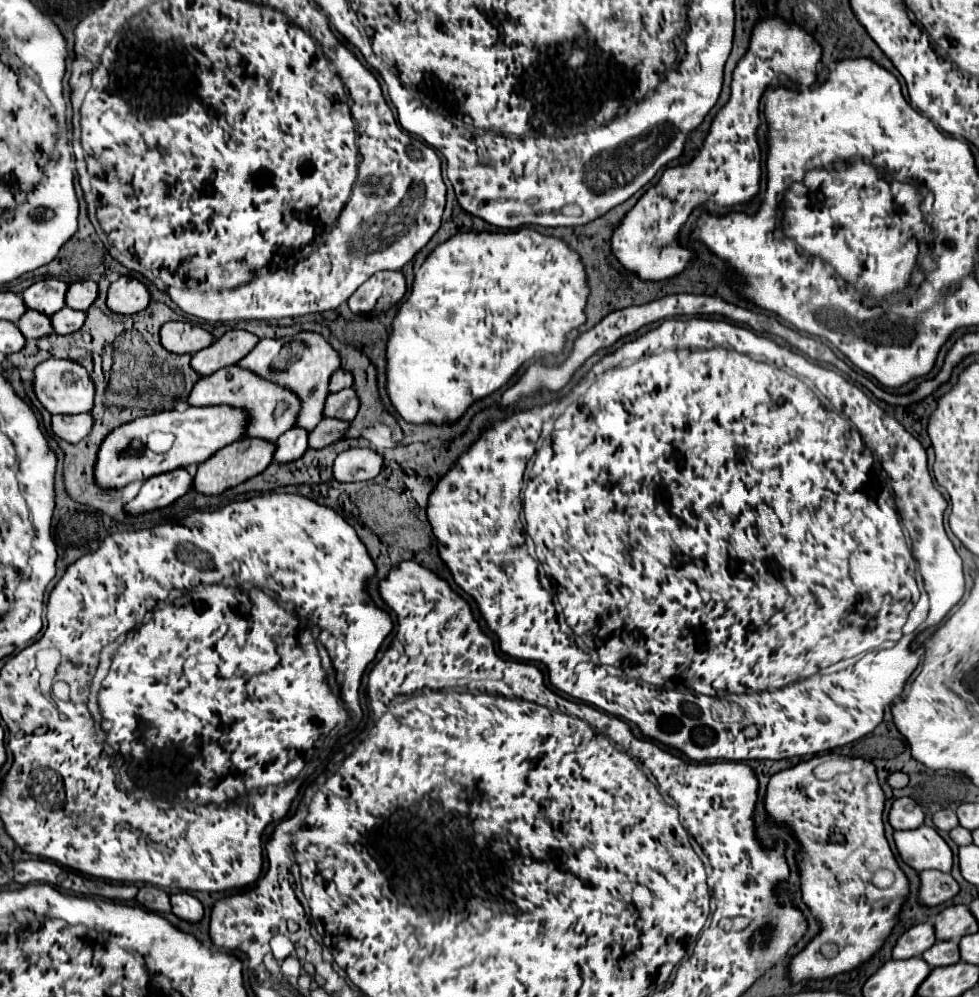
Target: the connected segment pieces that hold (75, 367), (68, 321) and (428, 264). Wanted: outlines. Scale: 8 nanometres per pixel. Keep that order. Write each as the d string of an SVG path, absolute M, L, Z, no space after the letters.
M45 360L33 370L33 392L49 414L81 414L93 408L95 386L81 364L73 360Z
M61 308L57 314L51 316L51 320L53 320L53 332L55 334L73 334L83 326L85 312Z
M521 228L515 232L459 232L455 236L451 236L449 240L445 240L443 244L439 244L429 256L427 260L421 264L421 268L415 272L413 278L413 286L411 286L411 294L407 300L401 302L393 324L391 324L391 332L389 332L389 340L387 340L387 348L385 348L385 390L387 396L395 408L395 412L407 420L409 424L455 424L473 402L497 392L501 386L505 386L513 374L531 360L539 360L543 356L559 356L565 348L565 340L567 334L575 328L579 328L581 324L585 324L587 316L585 316L585 306L587 306L587 296L589 296L589 280L583 268L583 262L577 254L577 250L569 248L567 242L561 242L561 238L553 238L553 236L545 236L539 234L533 228Z

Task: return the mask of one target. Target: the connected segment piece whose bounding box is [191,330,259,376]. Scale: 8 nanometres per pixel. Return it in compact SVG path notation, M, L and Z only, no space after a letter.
M229 330L211 346L191 356L191 366L199 376L209 376L225 366L237 364L257 344L257 336L247 330Z

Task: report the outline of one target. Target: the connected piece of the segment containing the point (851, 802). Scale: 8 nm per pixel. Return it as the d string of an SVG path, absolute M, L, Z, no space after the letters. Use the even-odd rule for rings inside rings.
M815 756L807 762L799 762L797 766L783 770L775 776L771 776L765 796L765 806L769 808L769 814L775 822L785 822L795 830L797 840L801 842L801 850L797 854L799 872L801 872L801 890L803 890L803 902L809 906L809 910L815 914L815 918L821 924L821 932L807 944L803 952L799 952L791 966L791 980L819 980L819 978L831 978L841 972L849 972L857 968L861 962L869 960L885 942L885 938L891 934L893 926L897 924L899 908L907 896L909 882L905 874L901 872L899 864L895 862L895 856L889 848L889 842L885 838L883 830L883 804L885 794L879 786L875 766L863 758L851 758L851 770L833 776L831 780L817 780L813 770L829 760L831 756ZM877 870L891 870L895 874L895 882L889 888L877 888L873 884L873 874ZM823 946L831 950L823 950Z

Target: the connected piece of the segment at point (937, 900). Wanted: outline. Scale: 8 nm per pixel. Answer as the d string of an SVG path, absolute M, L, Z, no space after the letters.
M925 870L919 874L919 904L939 906L951 900L959 892L959 884L951 874L937 870Z

